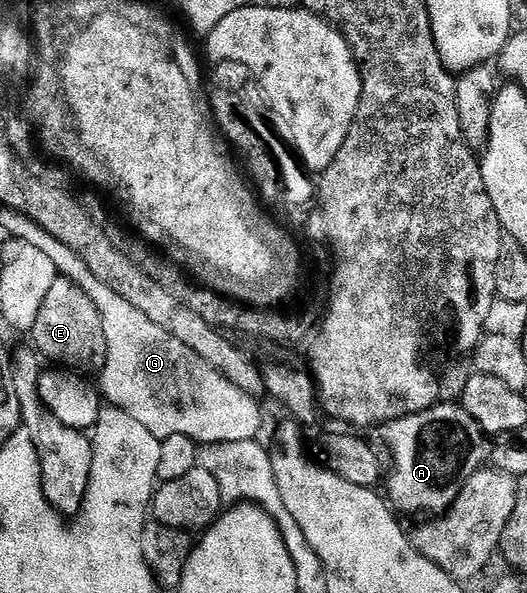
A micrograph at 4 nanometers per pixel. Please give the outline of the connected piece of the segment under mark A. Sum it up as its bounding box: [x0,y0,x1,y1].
[380,408,482,514]

